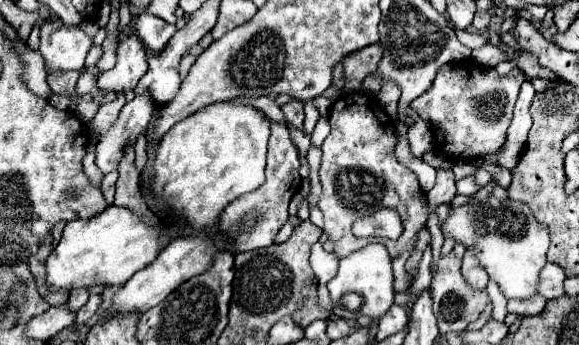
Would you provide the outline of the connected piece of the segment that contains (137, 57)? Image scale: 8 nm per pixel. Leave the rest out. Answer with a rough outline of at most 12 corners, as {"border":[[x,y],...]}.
{"border":[[128,35],[114,69],[98,77],[108,93],[134,91],[148,69],[146,49]]}

